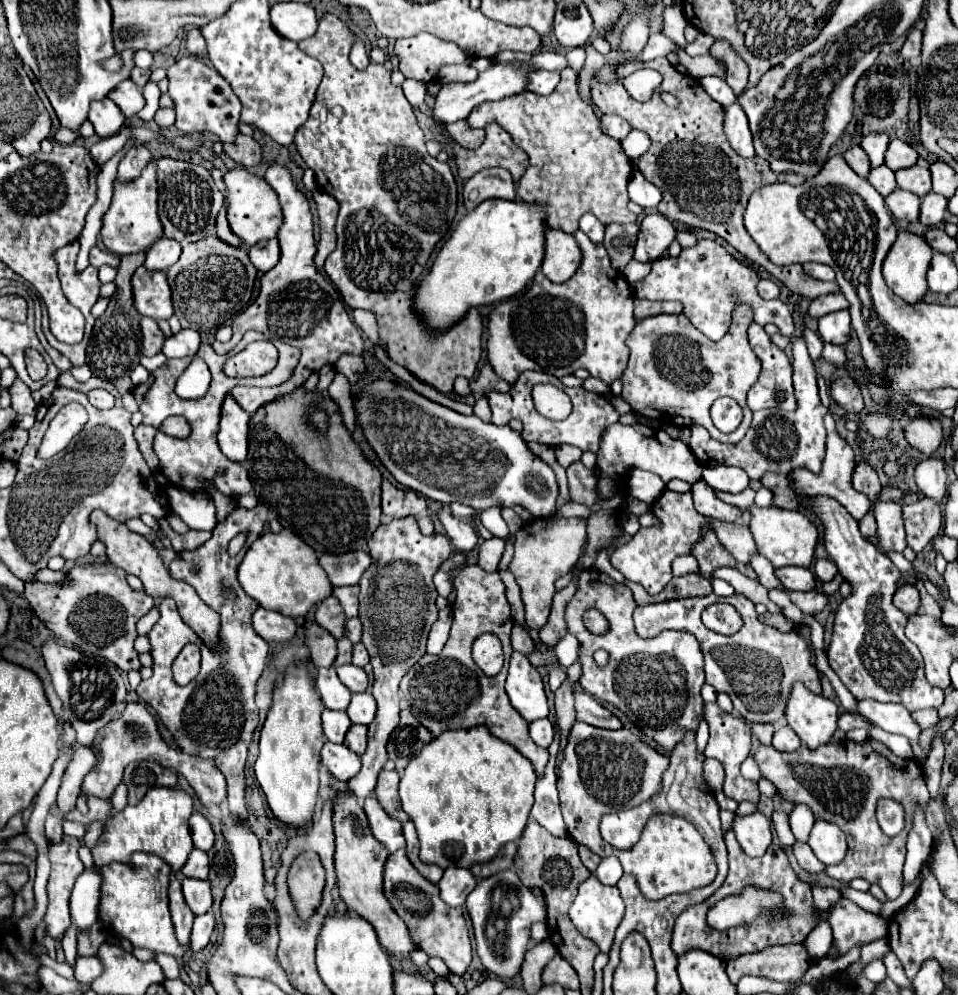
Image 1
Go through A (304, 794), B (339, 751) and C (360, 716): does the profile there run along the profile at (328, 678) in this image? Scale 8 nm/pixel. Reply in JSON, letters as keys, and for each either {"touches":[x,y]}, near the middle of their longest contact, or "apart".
{"A":{"touches":[318,694]},"B":"apart","C":{"touches":[349,701]}}

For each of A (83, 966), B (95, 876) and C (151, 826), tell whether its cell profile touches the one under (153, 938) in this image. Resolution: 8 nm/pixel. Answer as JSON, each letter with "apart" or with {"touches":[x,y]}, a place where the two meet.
{"A":"apart","B":{"touches":[100,892]},"C":{"touches":[143,852]}}

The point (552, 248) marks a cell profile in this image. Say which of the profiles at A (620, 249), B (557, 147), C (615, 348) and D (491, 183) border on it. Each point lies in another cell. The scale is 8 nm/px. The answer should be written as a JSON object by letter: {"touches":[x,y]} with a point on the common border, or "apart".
{"A":"apart","B":{"touches":[561,230]},"C":{"touches":[575,271]},"D":"apart"}

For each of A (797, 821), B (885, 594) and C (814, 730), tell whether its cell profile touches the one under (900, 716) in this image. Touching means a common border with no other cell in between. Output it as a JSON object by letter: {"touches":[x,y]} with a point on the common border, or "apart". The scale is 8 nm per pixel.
{"A":"apart","B":{"touches":[887,701]},"C":"apart"}

